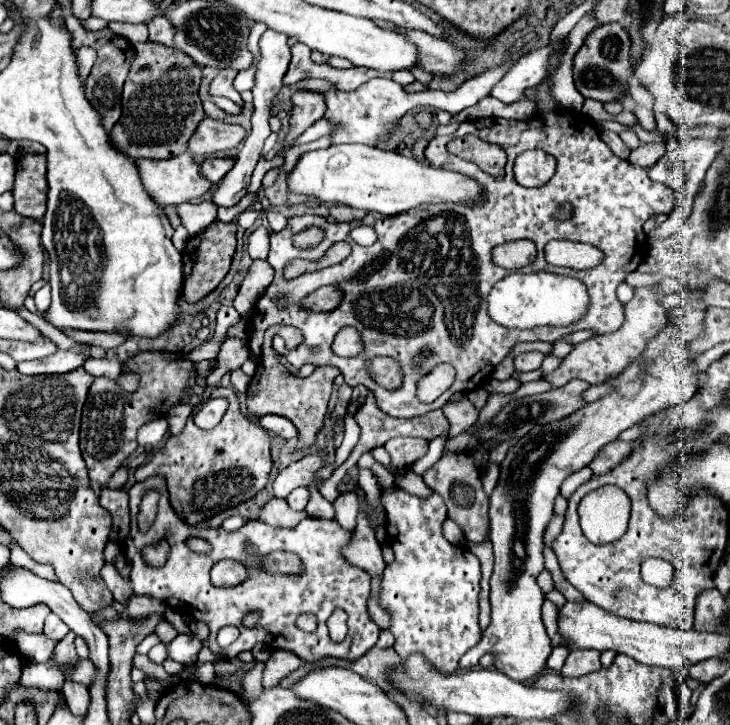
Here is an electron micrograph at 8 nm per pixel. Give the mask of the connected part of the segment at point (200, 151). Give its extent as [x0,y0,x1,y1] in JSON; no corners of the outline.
[188,119,246,155]

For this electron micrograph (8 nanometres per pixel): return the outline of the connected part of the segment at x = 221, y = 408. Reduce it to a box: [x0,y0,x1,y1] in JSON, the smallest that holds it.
[192,397,228,429]

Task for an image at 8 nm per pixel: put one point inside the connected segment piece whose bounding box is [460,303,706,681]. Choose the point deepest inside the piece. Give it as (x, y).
(521, 506)

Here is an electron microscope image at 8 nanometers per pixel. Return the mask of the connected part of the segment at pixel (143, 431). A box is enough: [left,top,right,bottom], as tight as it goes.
[138,417,168,447]

